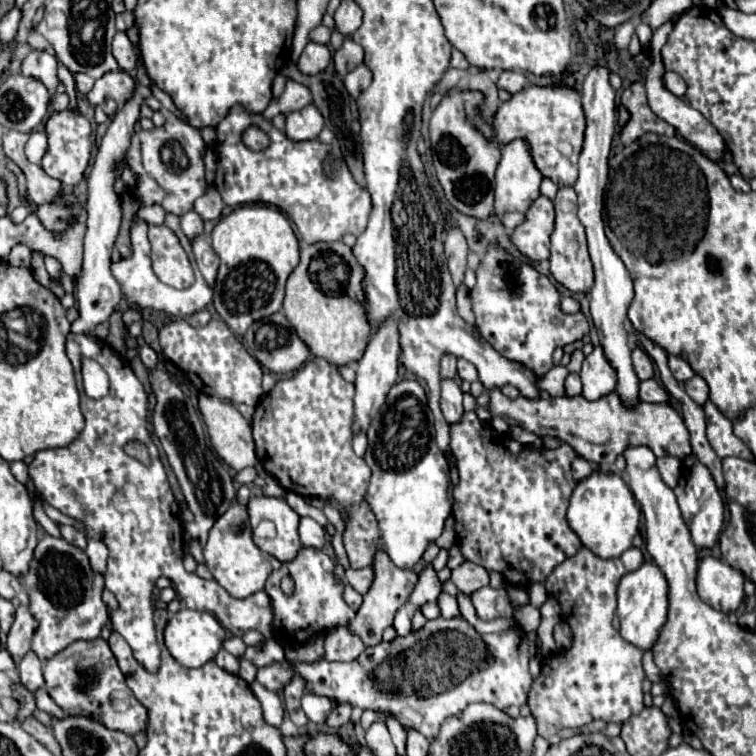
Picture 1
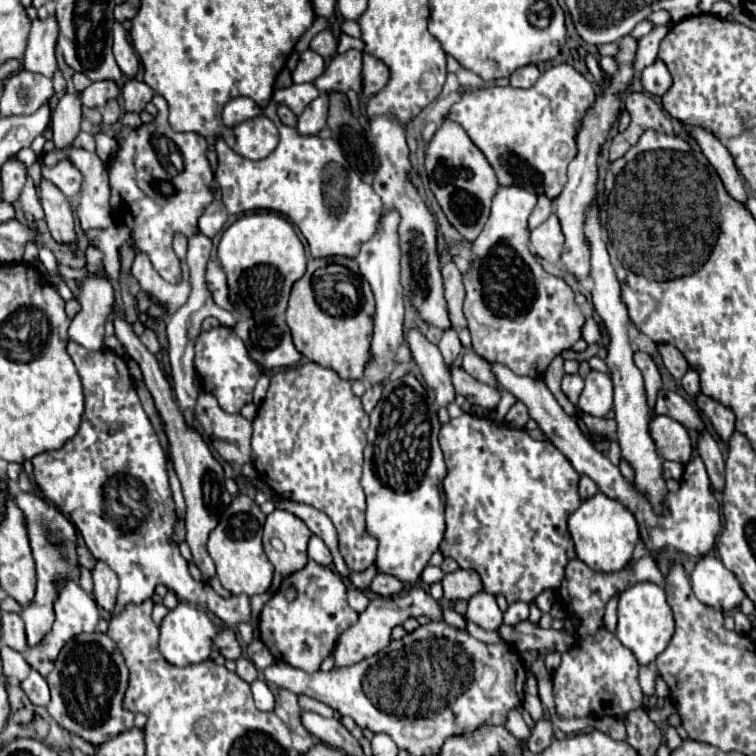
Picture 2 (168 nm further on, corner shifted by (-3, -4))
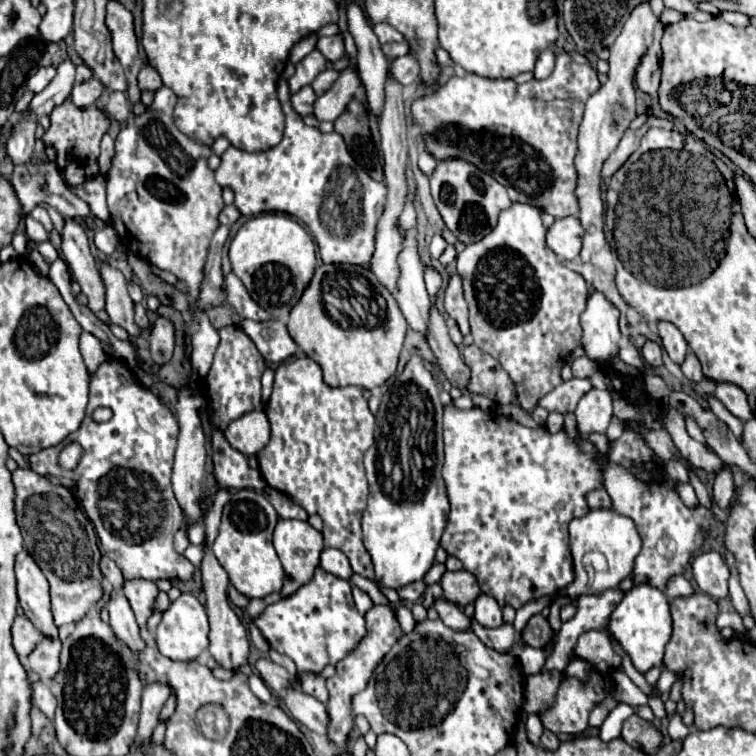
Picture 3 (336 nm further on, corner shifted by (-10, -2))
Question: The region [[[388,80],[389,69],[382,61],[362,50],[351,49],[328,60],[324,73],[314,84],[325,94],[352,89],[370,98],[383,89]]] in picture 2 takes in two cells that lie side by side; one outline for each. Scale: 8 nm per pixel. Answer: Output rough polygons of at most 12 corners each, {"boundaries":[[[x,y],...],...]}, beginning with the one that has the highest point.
{"boundaries":[[[358,49],[334,55],[314,82],[325,94],[362,92]],[[369,54],[362,61],[362,92],[367,97],[383,89],[389,69]]]}

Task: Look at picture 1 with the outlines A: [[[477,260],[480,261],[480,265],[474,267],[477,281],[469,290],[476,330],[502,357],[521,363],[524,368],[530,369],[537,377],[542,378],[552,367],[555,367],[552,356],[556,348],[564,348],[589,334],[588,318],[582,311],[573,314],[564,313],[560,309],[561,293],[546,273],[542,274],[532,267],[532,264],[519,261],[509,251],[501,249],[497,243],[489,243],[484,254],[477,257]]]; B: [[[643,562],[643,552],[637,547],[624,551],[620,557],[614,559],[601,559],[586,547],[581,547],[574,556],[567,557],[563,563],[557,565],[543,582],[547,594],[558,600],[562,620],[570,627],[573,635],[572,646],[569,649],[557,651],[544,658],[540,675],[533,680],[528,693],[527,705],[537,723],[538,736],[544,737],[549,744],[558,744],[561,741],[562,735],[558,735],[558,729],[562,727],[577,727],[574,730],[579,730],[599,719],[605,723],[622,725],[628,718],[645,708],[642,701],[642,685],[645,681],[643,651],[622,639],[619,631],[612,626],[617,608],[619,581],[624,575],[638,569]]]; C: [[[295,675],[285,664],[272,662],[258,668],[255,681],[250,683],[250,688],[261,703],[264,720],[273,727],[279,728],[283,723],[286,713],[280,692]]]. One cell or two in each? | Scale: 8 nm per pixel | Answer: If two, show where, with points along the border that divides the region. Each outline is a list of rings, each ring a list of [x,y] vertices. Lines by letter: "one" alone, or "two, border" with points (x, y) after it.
A: one
B: one
C: two, border (255, 680), (269, 690), (279, 693)

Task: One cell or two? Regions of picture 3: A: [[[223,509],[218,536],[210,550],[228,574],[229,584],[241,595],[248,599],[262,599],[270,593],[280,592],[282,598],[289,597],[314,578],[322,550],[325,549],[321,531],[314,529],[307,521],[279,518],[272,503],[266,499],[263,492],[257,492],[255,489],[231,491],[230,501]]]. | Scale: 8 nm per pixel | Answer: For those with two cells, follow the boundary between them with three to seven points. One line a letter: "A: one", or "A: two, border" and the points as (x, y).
A: two, border (279, 518), (272, 533), (272, 545), (284, 572), (282, 586), (278, 591)

